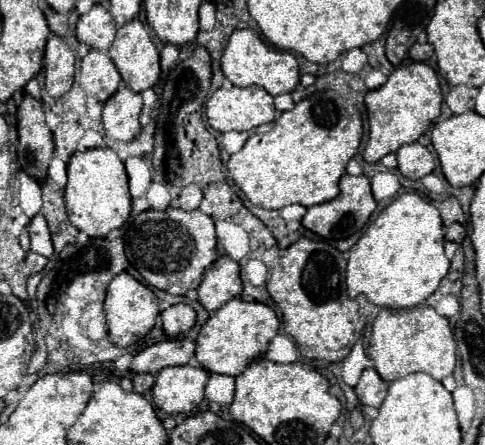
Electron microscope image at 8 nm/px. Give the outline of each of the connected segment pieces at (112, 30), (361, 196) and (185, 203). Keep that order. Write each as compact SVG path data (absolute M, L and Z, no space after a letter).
M94 4L88 14L82 14L76 24L76 36L84 44L106 52L116 38L116 22L106 4Z
M342 174L340 194L334 200L308 206L308 210L306 210L304 218L302 218L302 224L304 224L304 228L312 230L314 234L318 234L322 238L344 240L344 238L350 238L350 236L358 234L360 230L364 230L374 210L376 210L376 198L372 196L370 180L366 176L362 176L362 174L360 176Z
M188 184L188 186L182 190L180 198L178 198L178 206L184 208L184 210L194 210L194 208L200 206L202 198L204 198L204 196L202 196L200 186L196 186L196 184Z

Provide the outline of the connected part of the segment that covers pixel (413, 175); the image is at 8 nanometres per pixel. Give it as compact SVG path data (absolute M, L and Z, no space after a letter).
M418 142L402 146L396 152L396 156L398 156L398 162L400 162L400 172L410 180L420 180L426 174L430 174L432 168L434 168L430 152L424 146L420 146Z

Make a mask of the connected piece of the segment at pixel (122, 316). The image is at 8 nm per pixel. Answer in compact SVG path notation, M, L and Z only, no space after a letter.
M120 272L110 282L104 310L106 310L110 342L116 346L130 346L134 336L144 336L154 326L154 320L158 314L158 304L156 304L156 296L152 294L152 290L148 290L144 284L134 280L128 272Z

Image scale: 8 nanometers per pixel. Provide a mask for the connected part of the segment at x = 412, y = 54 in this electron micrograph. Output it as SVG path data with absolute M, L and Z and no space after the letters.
M415 43L409 50L409 58L412 61L428 62L434 56L434 48L429 43Z

